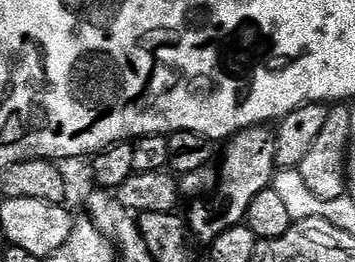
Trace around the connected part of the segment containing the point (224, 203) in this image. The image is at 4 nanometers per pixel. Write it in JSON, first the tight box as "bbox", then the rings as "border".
{"bbox":[185,125,276,243],"border":[[[255,125],[251,129],[242,129],[234,137],[226,142],[227,150],[223,153],[223,162],[219,165],[219,194],[211,202],[199,201],[188,213],[185,213],[185,224],[190,236],[204,243],[210,243],[217,239],[217,235],[224,233],[229,227],[240,224],[246,218],[249,211],[249,203],[257,199],[261,191],[265,191],[276,176],[275,167],[275,135],[267,125]]]}

